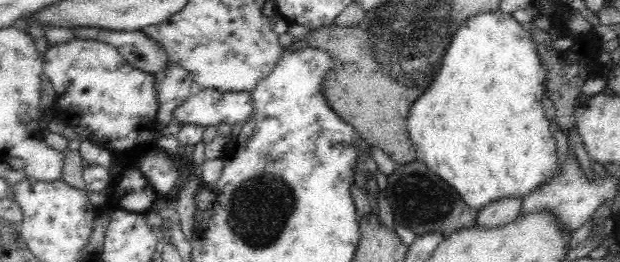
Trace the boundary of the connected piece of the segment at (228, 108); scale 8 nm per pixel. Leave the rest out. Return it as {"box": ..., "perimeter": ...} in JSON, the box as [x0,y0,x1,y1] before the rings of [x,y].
{"box":[173,89,253,126],"perimeter":[[[194,89],[185,102],[173,110],[173,118],[181,126],[243,126],[253,118],[253,103],[248,92],[221,92],[217,89]]]}

